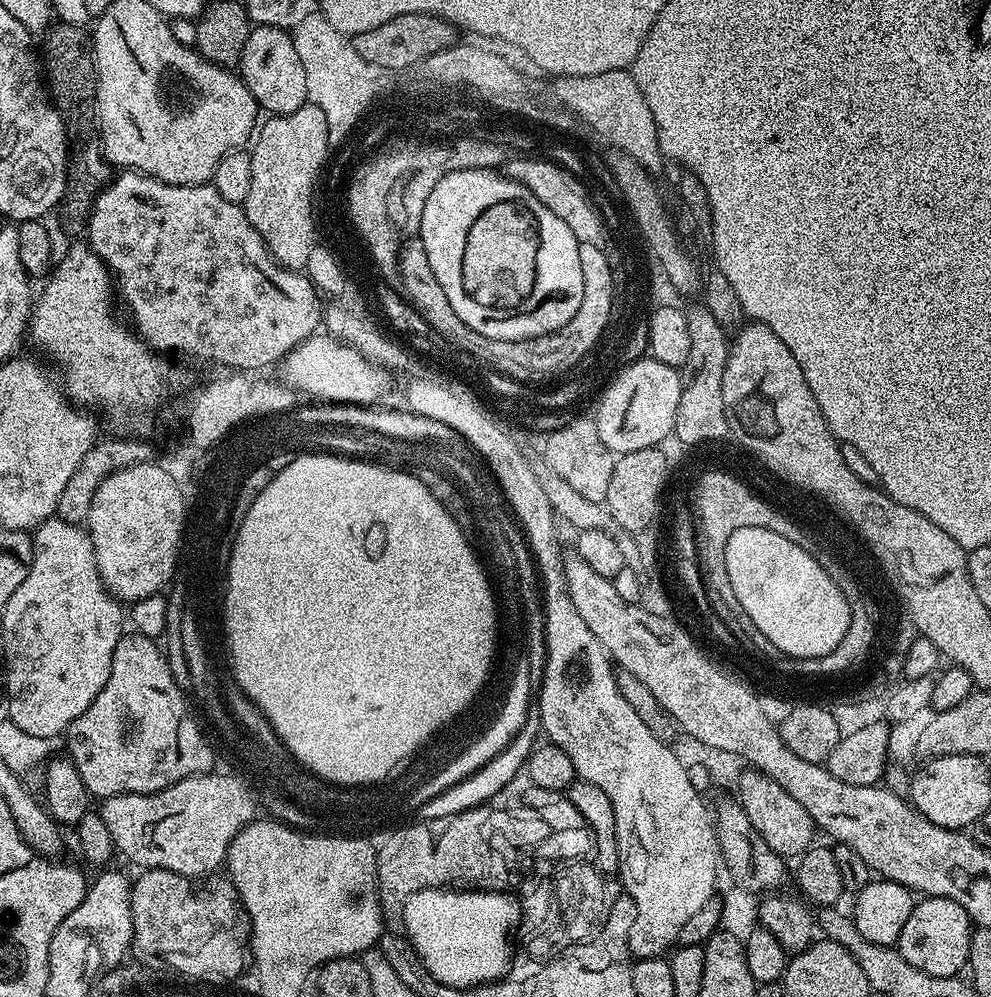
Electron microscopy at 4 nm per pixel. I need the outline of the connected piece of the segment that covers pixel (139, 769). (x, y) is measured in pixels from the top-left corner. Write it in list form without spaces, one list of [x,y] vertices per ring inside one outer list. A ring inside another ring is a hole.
[[[139,634],[121,635],[114,650],[110,674],[106,684],[98,690],[94,702],[86,706],[78,718],[68,727],[67,755],[74,762],[82,782],[88,787],[89,797],[107,798],[138,794],[145,796],[151,792],[161,792],[179,780],[191,776],[203,776],[213,771],[214,749],[201,732],[201,725],[188,713],[184,692],[172,677],[173,665],[162,651],[157,641]]]

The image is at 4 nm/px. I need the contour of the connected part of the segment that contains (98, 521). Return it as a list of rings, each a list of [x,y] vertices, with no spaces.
[[[143,464],[118,470],[98,486],[94,502],[90,502],[86,531],[94,546],[100,580],[117,601],[135,602],[165,591],[181,524],[175,490],[164,472]]]

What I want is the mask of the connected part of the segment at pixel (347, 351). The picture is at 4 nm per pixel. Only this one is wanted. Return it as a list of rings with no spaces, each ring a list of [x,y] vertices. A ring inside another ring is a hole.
[[[313,334],[293,348],[279,365],[283,383],[297,393],[305,392],[320,402],[370,406],[388,388],[389,373],[367,360],[358,349],[328,334]],[[322,335],[322,336],[320,336]],[[281,367],[281,368],[280,368]]]

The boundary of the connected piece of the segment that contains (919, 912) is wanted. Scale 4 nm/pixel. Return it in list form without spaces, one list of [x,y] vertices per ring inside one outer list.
[[[930,896],[913,903],[910,918],[902,926],[898,950],[910,966],[918,966],[926,974],[935,976],[955,976],[968,962],[970,938],[974,928],[966,910],[945,896]]]

